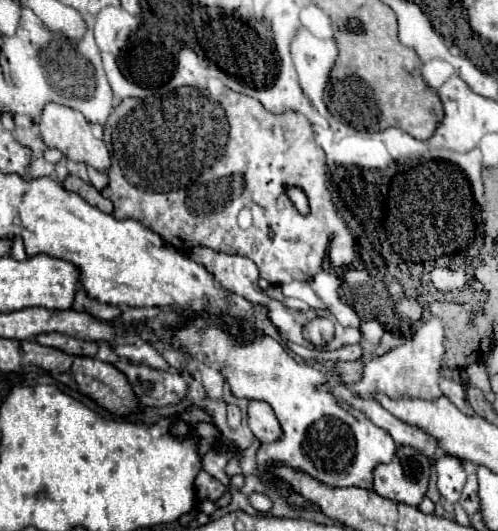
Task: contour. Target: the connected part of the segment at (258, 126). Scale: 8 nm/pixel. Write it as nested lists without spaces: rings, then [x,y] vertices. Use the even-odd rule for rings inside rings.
[[[183,86],[155,102],[125,98],[105,122],[103,142],[111,156],[111,170],[107,170],[109,184],[101,194],[113,202],[115,218],[135,218],[149,230],[161,234],[167,244],[175,248],[179,244],[181,252],[189,252],[191,246],[207,246],[217,252],[247,256],[257,264],[259,276],[269,284],[311,280],[321,270],[333,224],[345,224],[331,202],[325,180],[325,152],[315,142],[311,122],[293,110],[287,110],[287,114],[271,114],[261,102],[247,98],[247,94],[225,88],[219,96],[211,96],[209,92]],[[291,186],[301,188],[309,198],[311,212],[307,216],[307,228],[291,230],[271,226],[269,216],[275,202]]]

